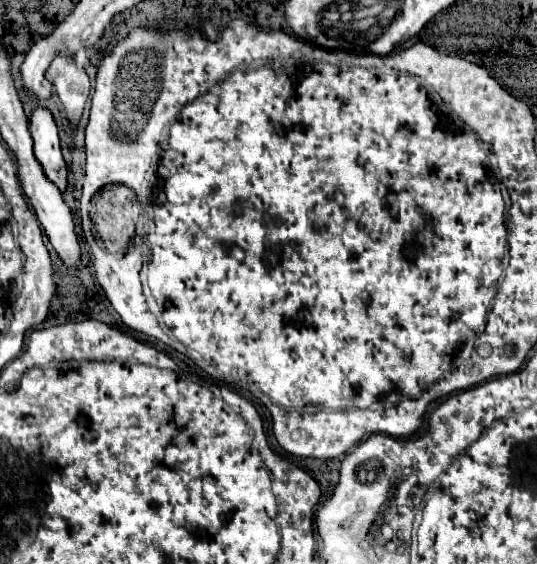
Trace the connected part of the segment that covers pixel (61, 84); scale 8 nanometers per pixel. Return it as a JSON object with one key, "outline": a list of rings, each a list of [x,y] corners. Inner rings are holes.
{"outline":[[[58,53],[50,63],[46,77],[52,83],[54,93],[60,97],[74,129],[90,95],[90,81],[86,71],[76,65],[76,59]]]}

